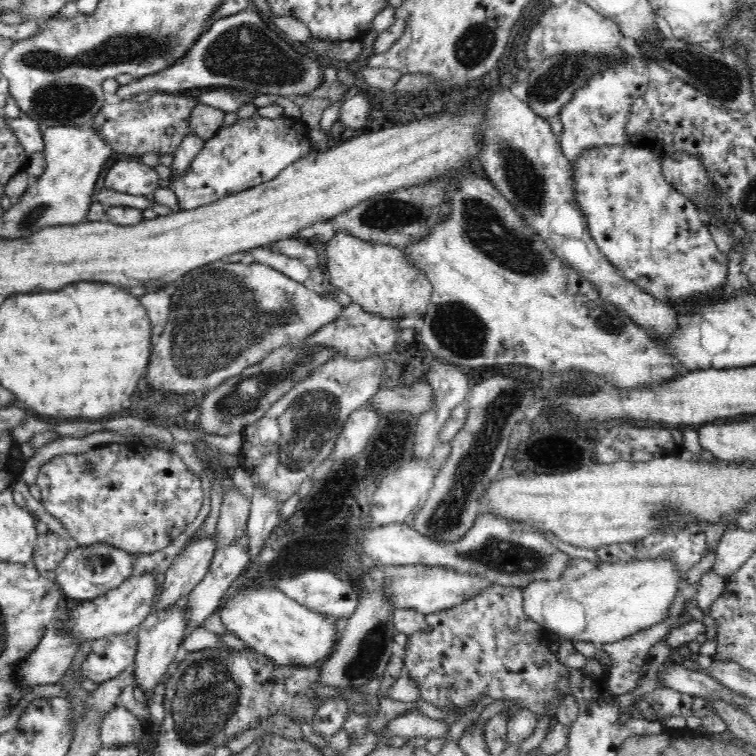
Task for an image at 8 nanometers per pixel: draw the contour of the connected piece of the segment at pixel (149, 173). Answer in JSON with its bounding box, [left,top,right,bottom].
[105,157,159,197]

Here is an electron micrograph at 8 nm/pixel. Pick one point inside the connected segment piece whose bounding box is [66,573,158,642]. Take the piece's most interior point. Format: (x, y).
(117, 611)

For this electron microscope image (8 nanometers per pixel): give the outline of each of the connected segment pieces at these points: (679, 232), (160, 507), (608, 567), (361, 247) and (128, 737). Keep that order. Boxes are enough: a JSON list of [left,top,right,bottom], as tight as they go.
[[571,144,729,307],[37,440,203,555],[523,558,681,649],[326,232,433,323],[100,706,147,749]]

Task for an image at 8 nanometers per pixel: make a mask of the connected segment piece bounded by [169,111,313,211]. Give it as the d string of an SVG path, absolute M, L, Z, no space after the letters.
M258 111L248 119L237 119L231 126L223 124L212 138L204 141L203 149L192 160L187 173L169 182L181 211L194 210L268 182L287 166L306 158L313 149L301 117L271 119L260 116Z

